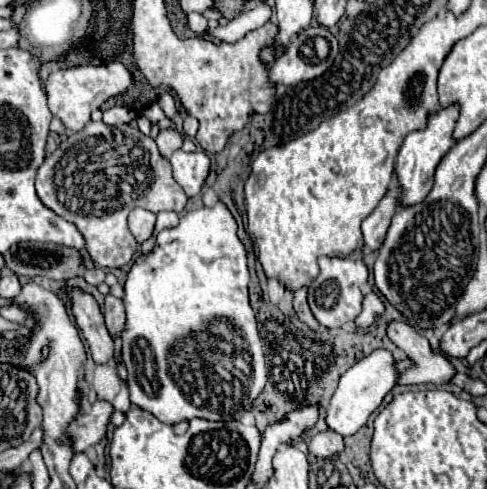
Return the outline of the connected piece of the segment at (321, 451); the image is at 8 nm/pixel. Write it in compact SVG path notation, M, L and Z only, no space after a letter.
M326 430L326 432L318 432L310 438L306 452L318 460L330 460L330 458L338 456L344 448L346 448L344 438L334 430Z

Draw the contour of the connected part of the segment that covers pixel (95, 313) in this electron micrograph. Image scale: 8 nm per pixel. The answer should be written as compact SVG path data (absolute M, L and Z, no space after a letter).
M78 288L68 290L68 300L72 302L72 312L76 324L90 346L92 360L96 364L108 364L114 358L114 340L106 330L104 316L92 294L80 292Z

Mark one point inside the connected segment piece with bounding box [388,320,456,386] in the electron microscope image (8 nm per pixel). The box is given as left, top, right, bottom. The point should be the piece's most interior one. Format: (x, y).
(430, 367)

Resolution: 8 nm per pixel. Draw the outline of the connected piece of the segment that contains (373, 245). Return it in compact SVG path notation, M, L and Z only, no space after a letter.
M392 188L386 194L386 198L376 206L376 210L362 222L364 246L368 246L370 250L378 250L382 246L390 220L394 216L394 212L398 210L398 206L394 206L394 202L398 202L398 188Z

